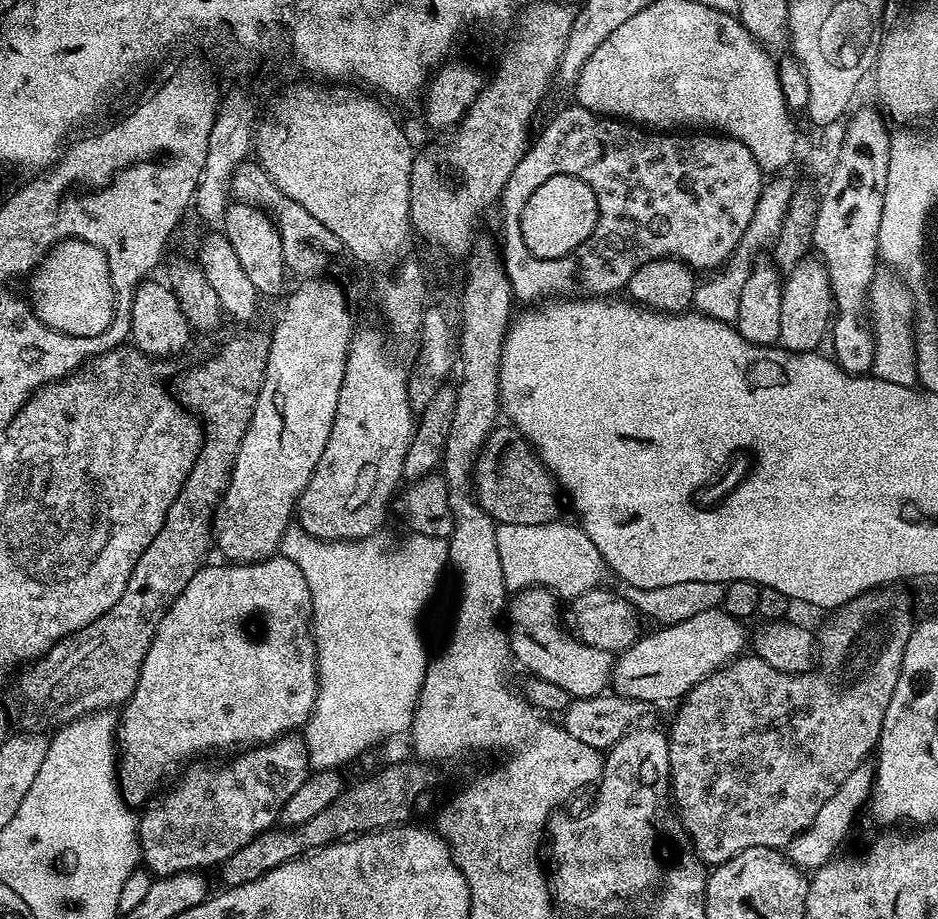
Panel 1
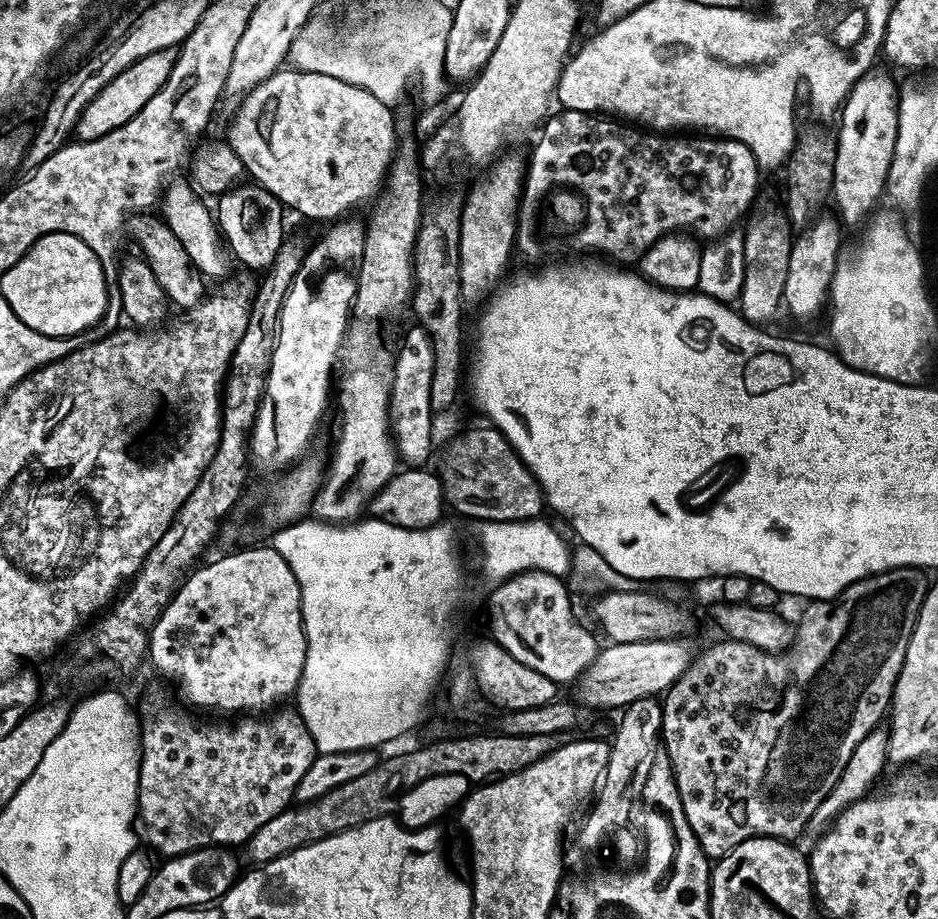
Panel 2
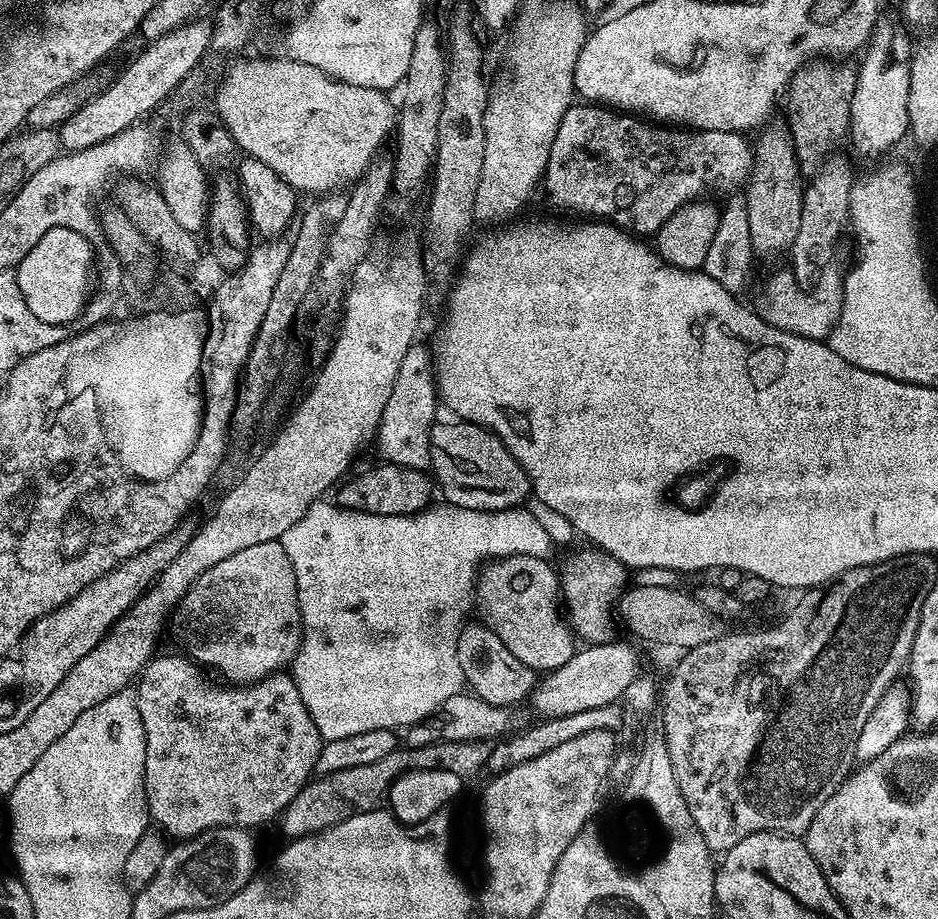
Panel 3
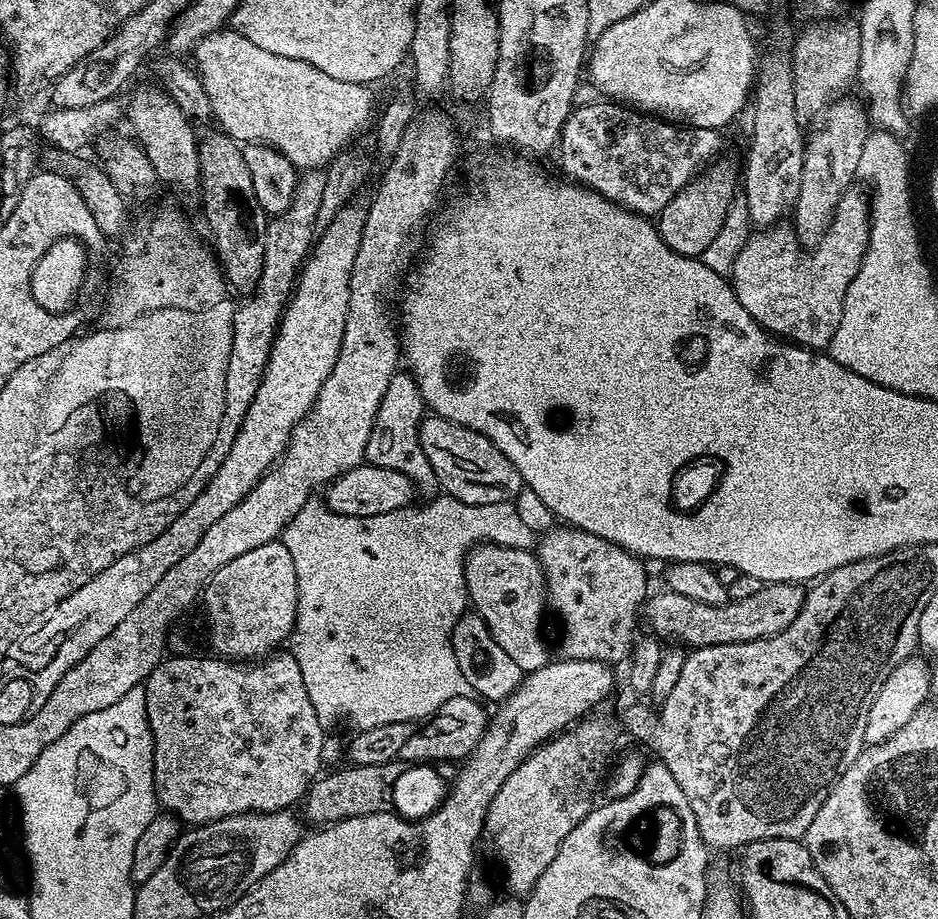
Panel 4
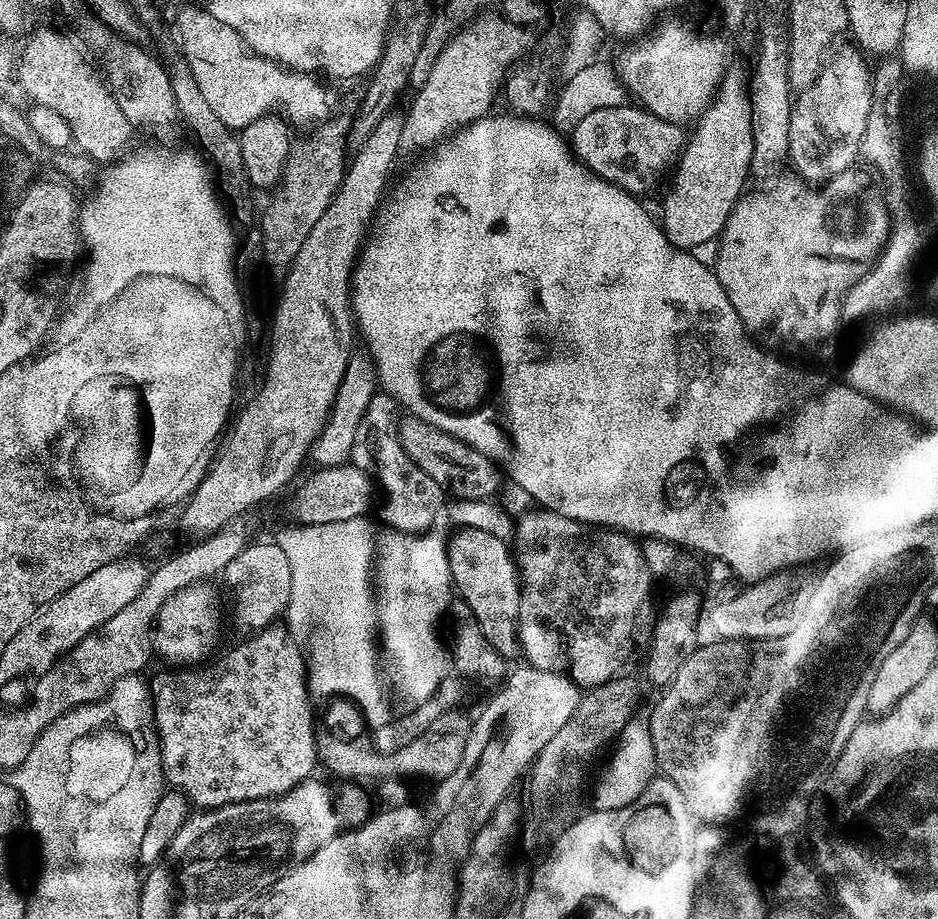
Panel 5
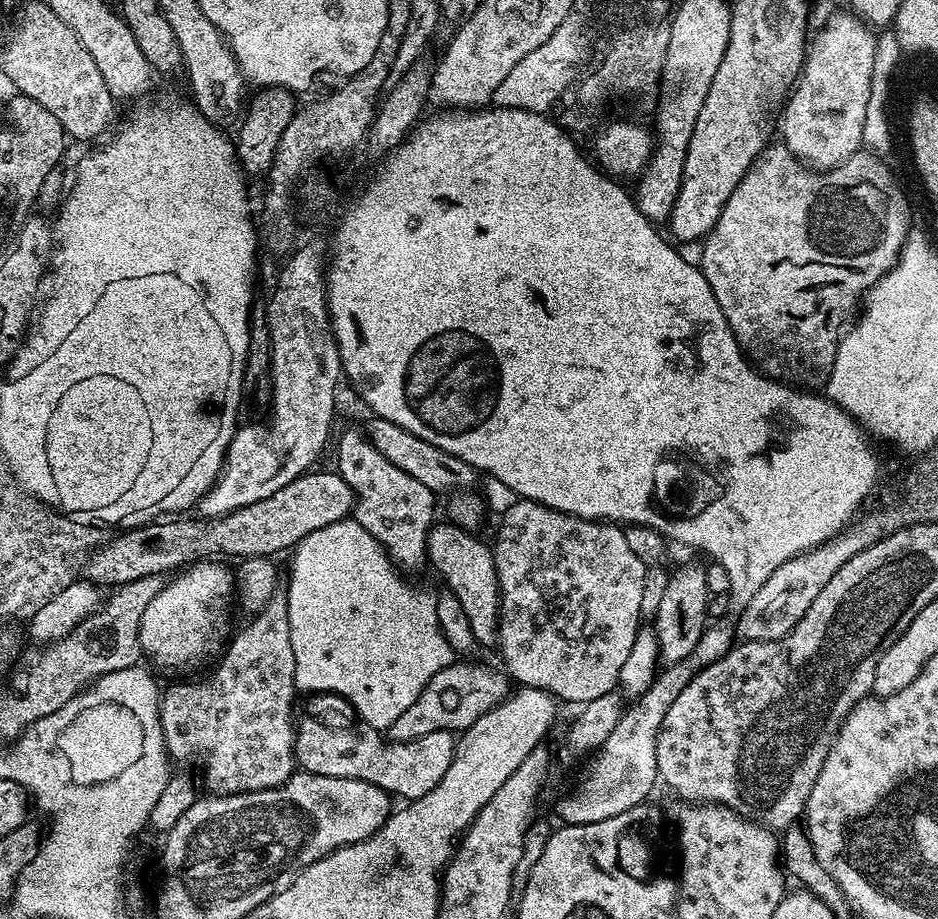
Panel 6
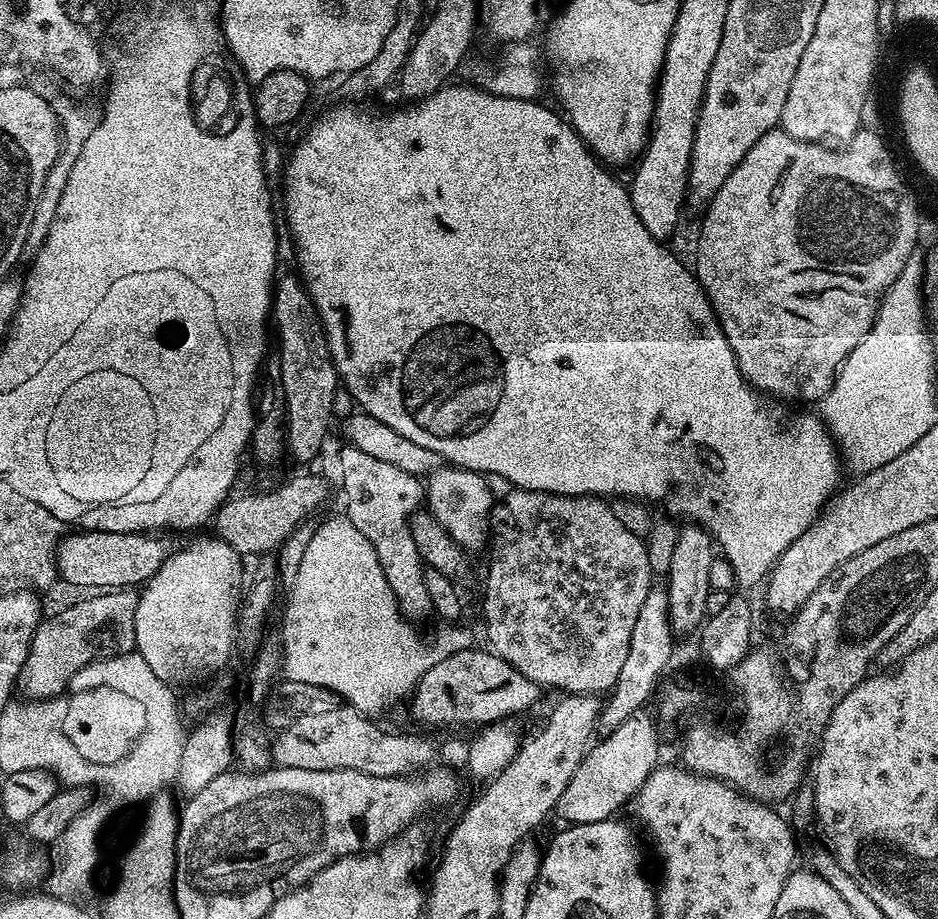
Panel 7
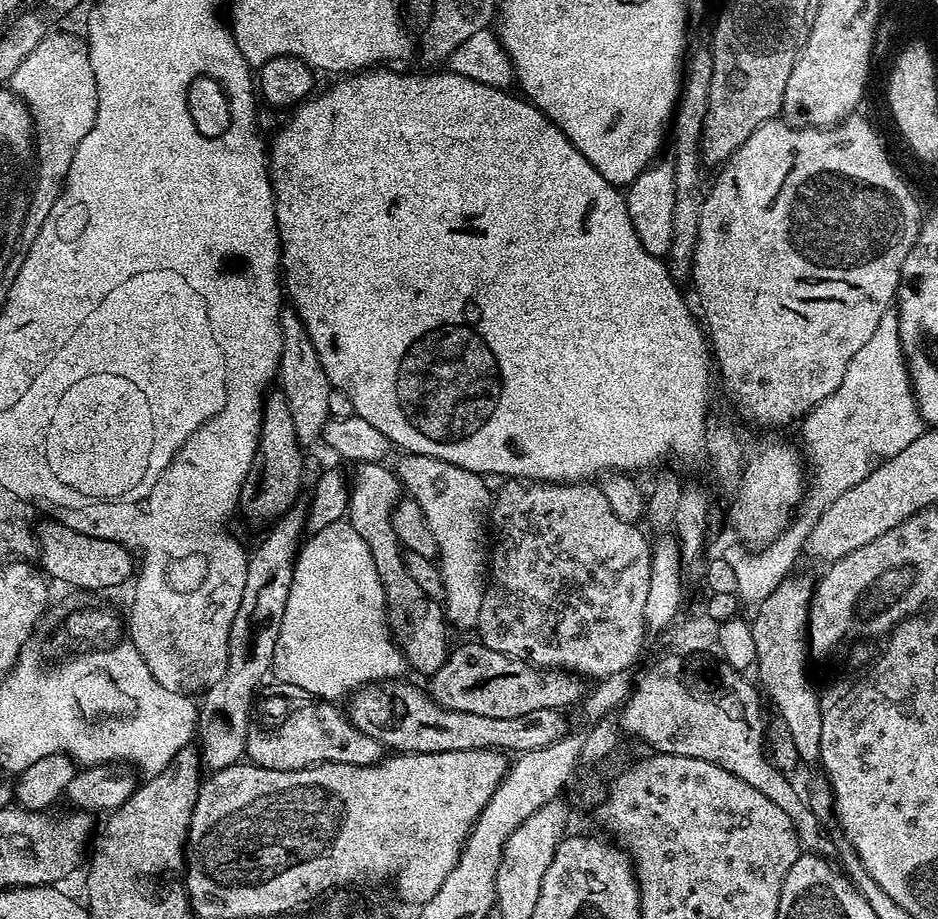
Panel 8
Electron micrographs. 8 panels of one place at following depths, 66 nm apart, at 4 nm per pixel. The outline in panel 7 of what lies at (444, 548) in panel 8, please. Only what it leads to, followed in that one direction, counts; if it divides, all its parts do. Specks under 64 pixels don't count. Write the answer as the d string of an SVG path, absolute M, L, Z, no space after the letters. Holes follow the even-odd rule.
M442 466L427 477L425 499L427 509L460 548L471 552L487 547L491 539L492 509L496 500L485 475L455 466Z

